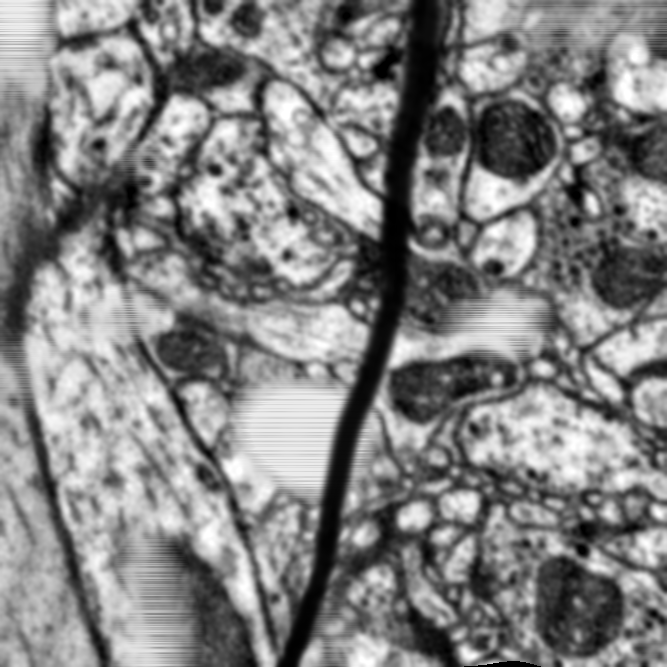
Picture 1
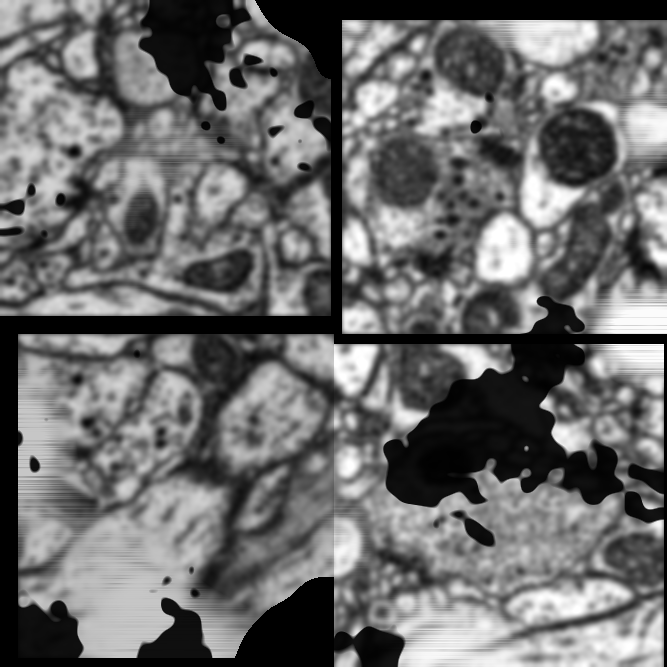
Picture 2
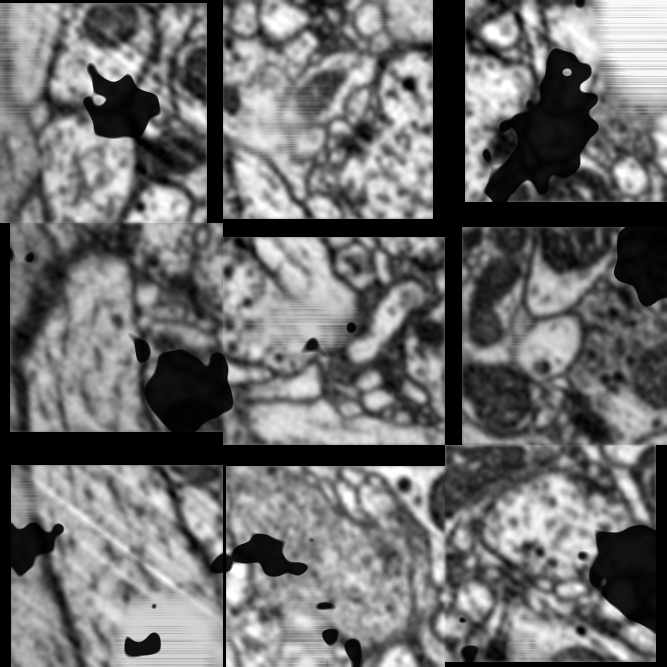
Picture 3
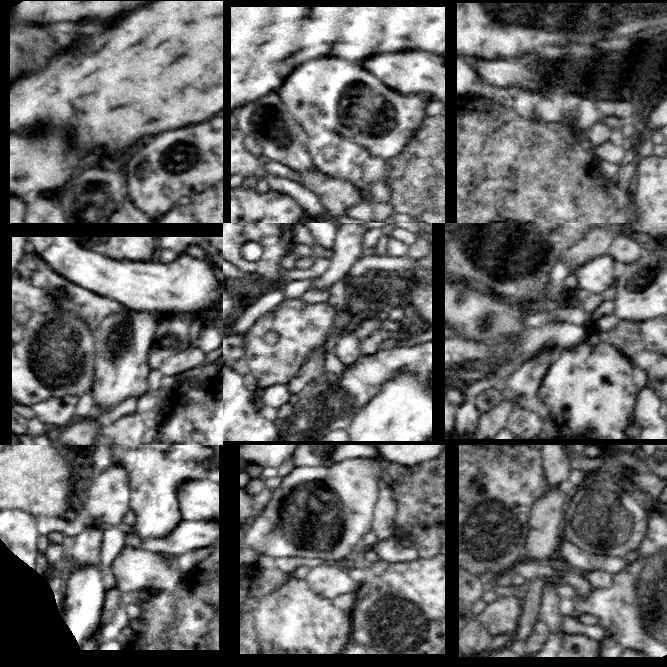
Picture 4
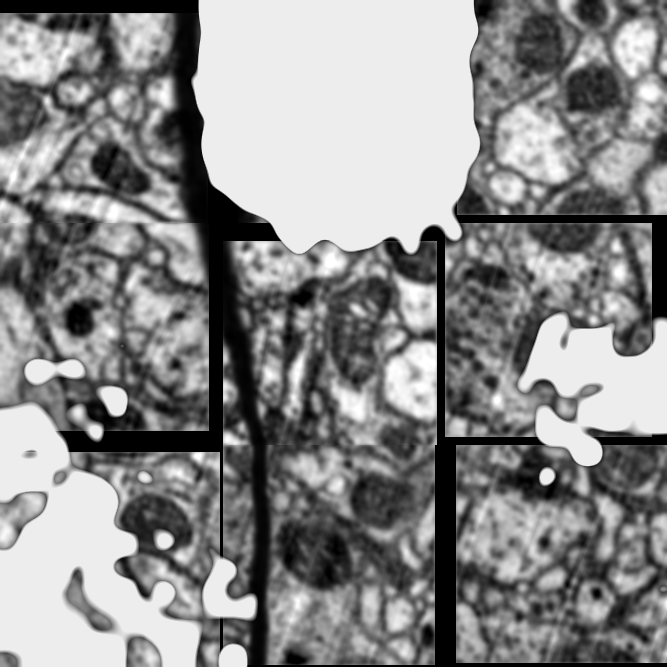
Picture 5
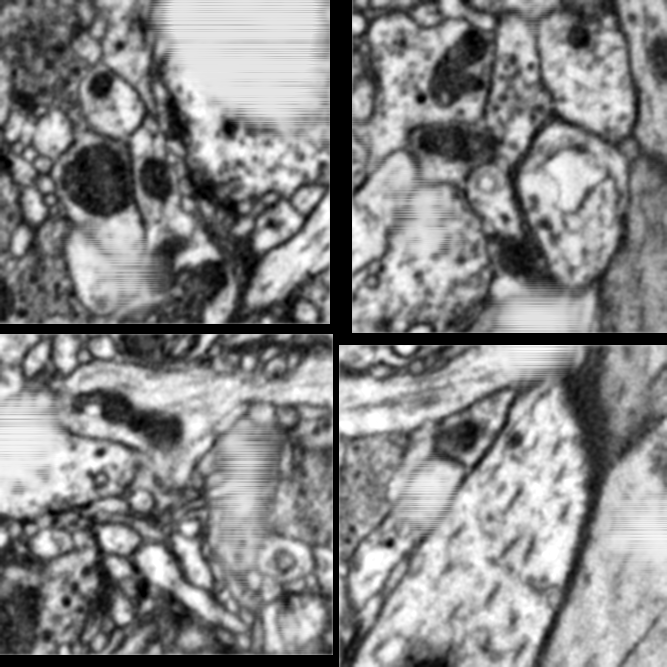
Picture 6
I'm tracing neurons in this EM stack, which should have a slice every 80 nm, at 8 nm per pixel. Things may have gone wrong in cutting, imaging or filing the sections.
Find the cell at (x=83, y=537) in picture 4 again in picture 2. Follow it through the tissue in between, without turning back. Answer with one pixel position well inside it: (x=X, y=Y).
(x=84, y=0)

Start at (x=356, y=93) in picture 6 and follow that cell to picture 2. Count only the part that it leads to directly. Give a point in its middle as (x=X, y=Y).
(x=106, y=253)

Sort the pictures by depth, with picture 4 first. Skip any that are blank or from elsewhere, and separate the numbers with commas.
4, 5, 2, 3, 1, 6

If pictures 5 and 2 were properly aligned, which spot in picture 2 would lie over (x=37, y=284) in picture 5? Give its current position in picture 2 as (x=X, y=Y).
(x=205, y=435)

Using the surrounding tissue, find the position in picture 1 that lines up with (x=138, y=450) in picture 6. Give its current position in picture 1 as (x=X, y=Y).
(x=447, y=413)

